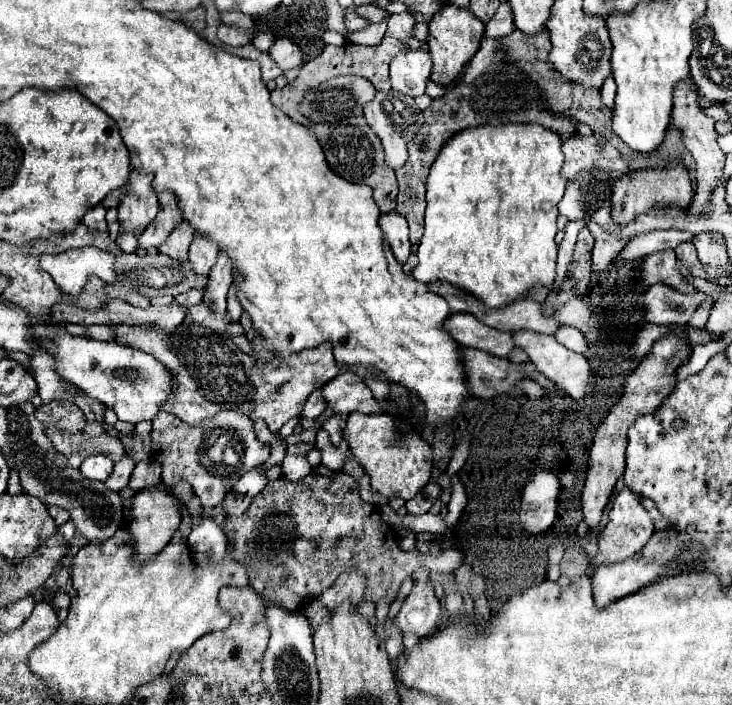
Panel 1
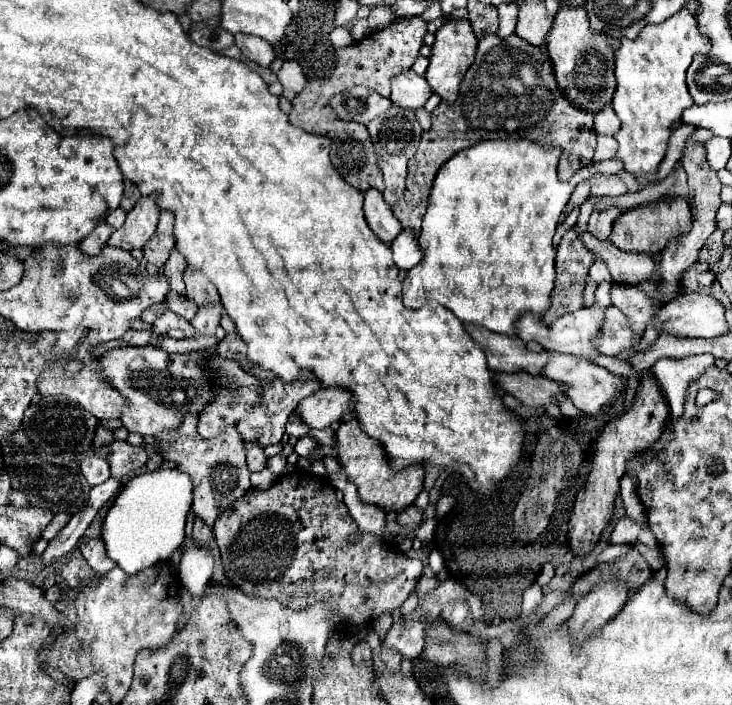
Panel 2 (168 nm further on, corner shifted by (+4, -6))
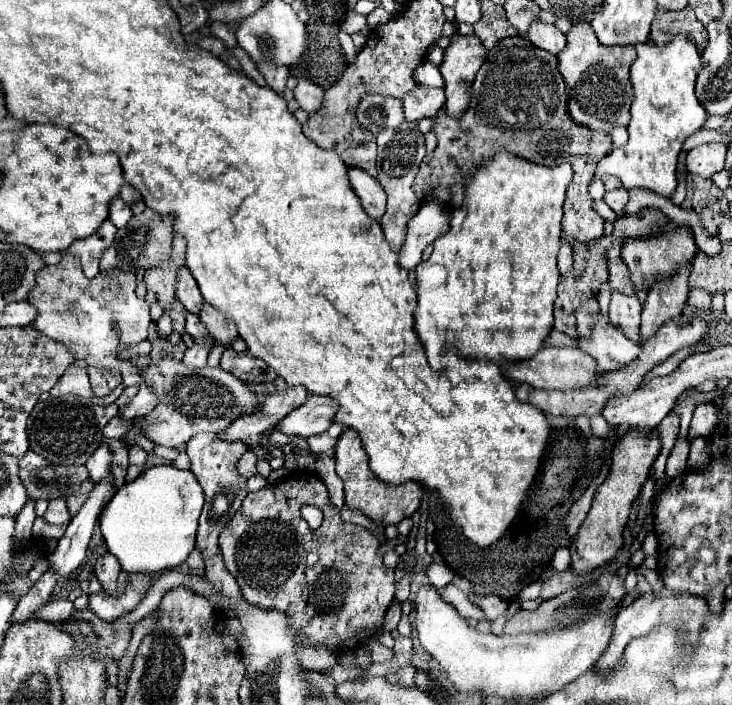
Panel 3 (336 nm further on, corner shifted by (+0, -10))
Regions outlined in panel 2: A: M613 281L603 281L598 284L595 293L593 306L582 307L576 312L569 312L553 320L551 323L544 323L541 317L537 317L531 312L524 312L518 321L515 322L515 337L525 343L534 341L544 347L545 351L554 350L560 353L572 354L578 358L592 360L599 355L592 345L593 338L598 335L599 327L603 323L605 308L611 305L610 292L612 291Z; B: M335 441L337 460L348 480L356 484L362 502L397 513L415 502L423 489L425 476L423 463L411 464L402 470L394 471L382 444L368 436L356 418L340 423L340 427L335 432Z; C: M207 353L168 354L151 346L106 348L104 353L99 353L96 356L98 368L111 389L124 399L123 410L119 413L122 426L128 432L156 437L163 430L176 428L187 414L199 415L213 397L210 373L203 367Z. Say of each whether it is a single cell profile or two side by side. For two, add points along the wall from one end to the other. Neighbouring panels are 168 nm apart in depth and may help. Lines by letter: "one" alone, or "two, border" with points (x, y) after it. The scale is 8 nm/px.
A: one
B: one
C: one

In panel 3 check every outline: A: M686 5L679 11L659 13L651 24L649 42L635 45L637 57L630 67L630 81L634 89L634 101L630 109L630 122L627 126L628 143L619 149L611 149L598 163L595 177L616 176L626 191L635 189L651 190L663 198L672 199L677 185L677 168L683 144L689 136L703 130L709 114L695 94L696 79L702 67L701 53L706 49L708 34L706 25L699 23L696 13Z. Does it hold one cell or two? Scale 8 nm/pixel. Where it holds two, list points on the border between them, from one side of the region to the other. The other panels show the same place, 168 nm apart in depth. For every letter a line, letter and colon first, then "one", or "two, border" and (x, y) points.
A: two, border (650, 41), (661, 46), (674, 36), (685, 36), (700, 53)

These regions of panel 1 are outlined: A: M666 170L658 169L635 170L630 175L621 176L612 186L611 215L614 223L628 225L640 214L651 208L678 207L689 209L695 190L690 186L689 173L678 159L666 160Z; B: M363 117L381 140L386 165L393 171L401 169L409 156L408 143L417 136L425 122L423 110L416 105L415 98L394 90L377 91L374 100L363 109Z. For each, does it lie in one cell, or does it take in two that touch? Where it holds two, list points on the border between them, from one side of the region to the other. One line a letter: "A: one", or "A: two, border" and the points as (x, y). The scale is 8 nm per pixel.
A: one
B: one

